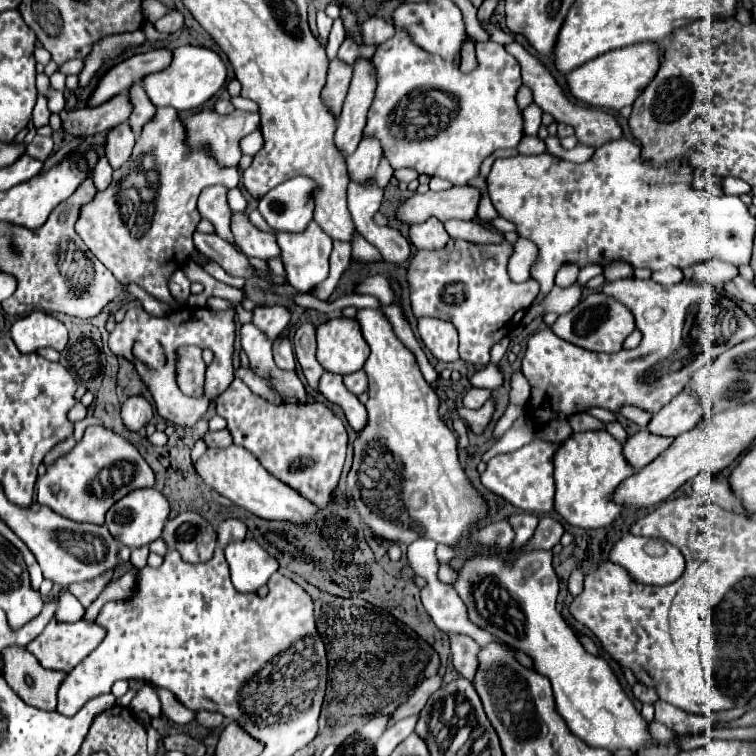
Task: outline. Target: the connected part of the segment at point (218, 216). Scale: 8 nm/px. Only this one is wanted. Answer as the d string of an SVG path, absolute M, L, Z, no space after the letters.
M212 185L208 189L204 189L200 193L198 199L198 211L204 219L212 221L216 227L216 233L228 241L230 245L234 245L234 235L230 231L230 207L228 207L228 199L226 199L228 189L224 185Z

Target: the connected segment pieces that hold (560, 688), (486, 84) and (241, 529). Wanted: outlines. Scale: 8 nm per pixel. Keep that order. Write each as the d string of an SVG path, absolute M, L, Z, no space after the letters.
M552 551L522 553L514 565L504 563L504 557L494 553L468 557L454 587L478 627L534 659L536 671L552 683L558 713L582 741L608 751L638 751L654 743L648 731L650 723L636 711L612 667L590 655L556 611L558 577L552 569Z
M398 29L392 39L378 45L372 63L378 71L378 89L368 111L364 135L380 139L392 169L410 167L418 173L440 177L454 185L466 185L470 179L478 177L482 161L496 149L516 149L520 145L524 137L524 119L516 105L516 93L522 87L520 65L500 43L480 43L480 61L476 69L462 73L452 65L452 61L442 61L414 45L406 29Z
M226 519L220 527L218 527L218 543L224 547L232 541L240 541L242 537L246 537L246 525L240 519Z

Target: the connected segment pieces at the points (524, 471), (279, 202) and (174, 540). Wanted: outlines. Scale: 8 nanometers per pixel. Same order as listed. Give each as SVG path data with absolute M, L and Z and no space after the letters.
M532 439L532 443L520 447L514 453L496 455L488 461L486 471L480 475L482 485L490 489L492 493L504 497L514 507L538 515L546 515L554 509L554 465L552 457L560 449L560 443L544 441L544 439Z
M304 177L290 179L270 189L260 199L258 209L274 231L304 231L314 213L312 187L312 181Z
M180 513L166 523L162 539L176 549L186 563L206 563L216 549L216 531L198 513Z

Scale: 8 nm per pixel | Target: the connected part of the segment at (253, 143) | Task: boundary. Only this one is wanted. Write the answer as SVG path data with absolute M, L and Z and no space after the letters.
M254 131L254 133L250 133L248 137L244 137L244 139L242 139L242 145L240 145L242 153L246 153L246 155L258 153L260 147L262 147L262 133L260 133L260 131Z

